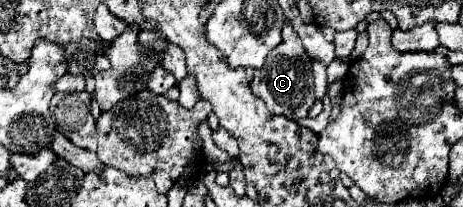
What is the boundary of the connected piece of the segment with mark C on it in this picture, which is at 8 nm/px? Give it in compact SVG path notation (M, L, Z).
M285 20L281 44L269 52L265 66L255 70L251 90L253 90L255 96L259 96L267 104L271 114L285 114L291 120L301 120L309 114L309 110L315 102L311 58L307 56L303 44L301 44L301 38L297 36L297 32L293 30L289 20Z

